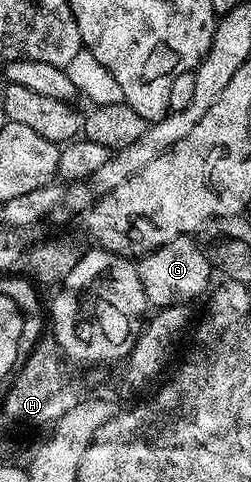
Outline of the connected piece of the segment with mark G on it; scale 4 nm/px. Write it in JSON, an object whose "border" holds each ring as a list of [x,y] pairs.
{"border":[[[193,236],[176,238],[155,248],[150,254],[140,255],[136,268],[139,272],[139,284],[143,284],[146,303],[153,308],[192,303],[192,298],[199,297],[201,293],[204,295],[210,289],[209,277],[215,274],[215,267],[202,243]]]}

